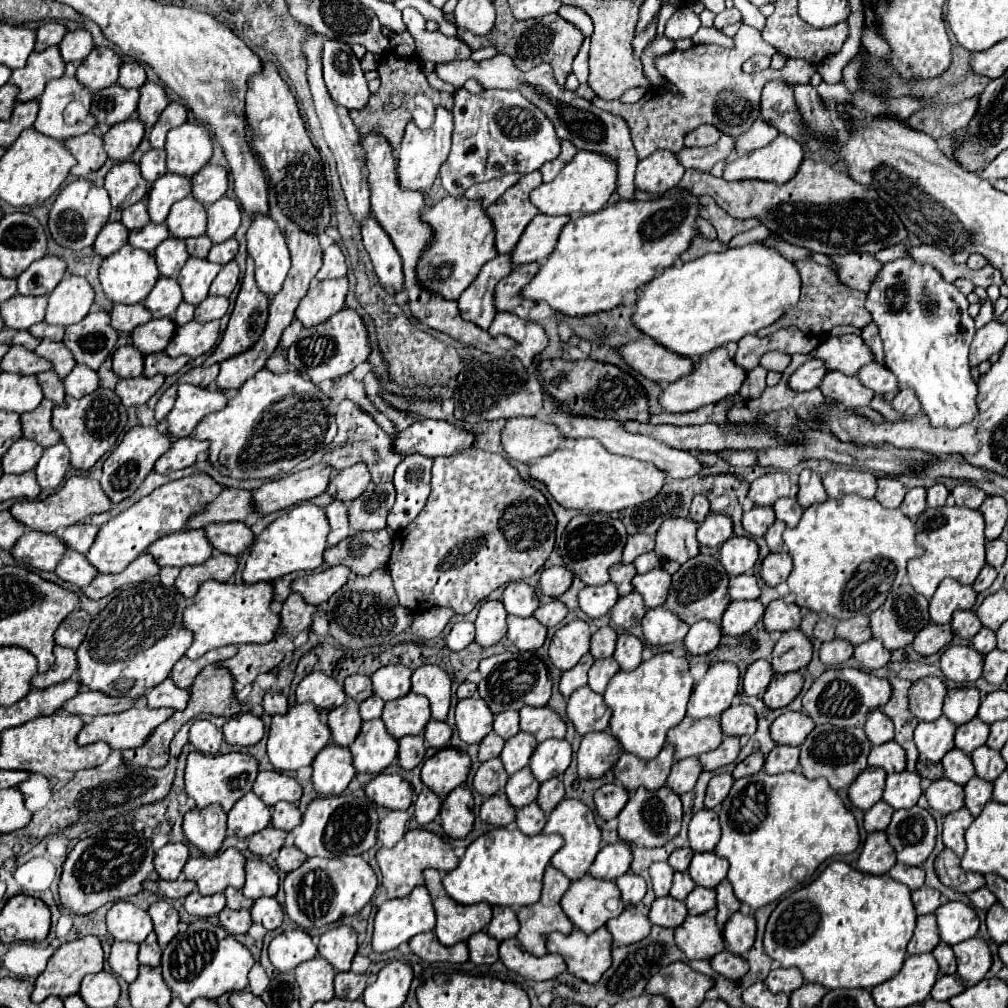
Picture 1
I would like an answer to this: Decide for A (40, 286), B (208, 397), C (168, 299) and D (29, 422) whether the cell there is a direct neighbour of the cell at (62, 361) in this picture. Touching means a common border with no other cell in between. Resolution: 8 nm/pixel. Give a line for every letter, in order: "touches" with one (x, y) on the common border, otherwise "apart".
A: apart
B: apart
C: apart
D: apart

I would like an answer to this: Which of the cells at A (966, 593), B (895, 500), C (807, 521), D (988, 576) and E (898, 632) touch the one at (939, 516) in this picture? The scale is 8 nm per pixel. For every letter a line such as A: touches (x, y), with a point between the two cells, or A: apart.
A: touches (950, 578)
B: apart
C: touches (916, 544)
D: touches (977, 574)
E: touches (915, 590)

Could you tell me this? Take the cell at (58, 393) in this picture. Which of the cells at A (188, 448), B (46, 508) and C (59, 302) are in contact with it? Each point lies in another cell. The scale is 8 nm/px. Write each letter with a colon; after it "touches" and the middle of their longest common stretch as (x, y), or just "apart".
A: apart
B: apart
C: apart

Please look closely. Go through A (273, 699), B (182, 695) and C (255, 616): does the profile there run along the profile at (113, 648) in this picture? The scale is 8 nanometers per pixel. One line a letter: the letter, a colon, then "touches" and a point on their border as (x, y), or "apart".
A: apart
B: touches (156, 684)
C: touches (187, 627)

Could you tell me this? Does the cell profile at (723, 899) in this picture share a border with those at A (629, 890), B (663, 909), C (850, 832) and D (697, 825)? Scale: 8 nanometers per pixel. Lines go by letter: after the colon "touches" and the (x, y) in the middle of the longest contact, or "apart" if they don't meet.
A: apart
B: apart
C: touches (732, 891)
D: apart

